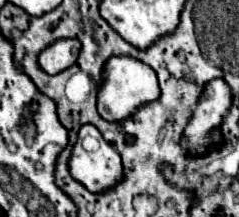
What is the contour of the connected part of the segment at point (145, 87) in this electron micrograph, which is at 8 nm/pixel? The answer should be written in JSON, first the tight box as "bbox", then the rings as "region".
{"bbox":[97,57,161,121],"region":[[[111,57],[105,65],[105,83],[97,95],[97,109],[105,121],[121,121],[133,115],[137,107],[157,101],[159,95],[161,91],[159,91],[157,75],[149,65],[131,57]]]}

